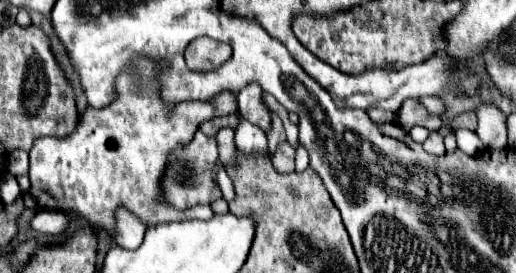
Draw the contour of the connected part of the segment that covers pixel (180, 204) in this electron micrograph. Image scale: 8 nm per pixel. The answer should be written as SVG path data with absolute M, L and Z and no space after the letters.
M198 131L184 149L176 149L176 153L172 153L172 157L168 157L168 169L164 171L164 177L160 179L160 189L164 189L164 199L174 209L190 209L200 203L212 205L216 199L222 197L222 191L212 177L216 163L218 163L216 137L208 137L202 131Z

